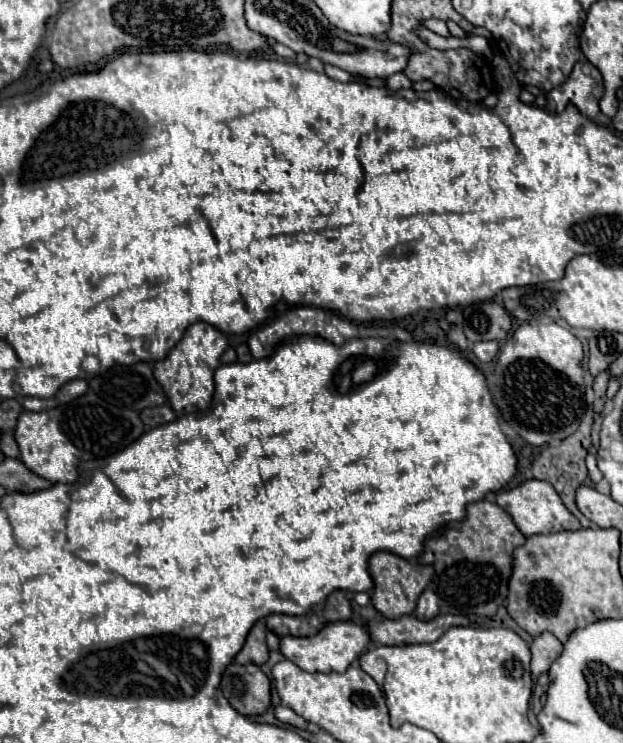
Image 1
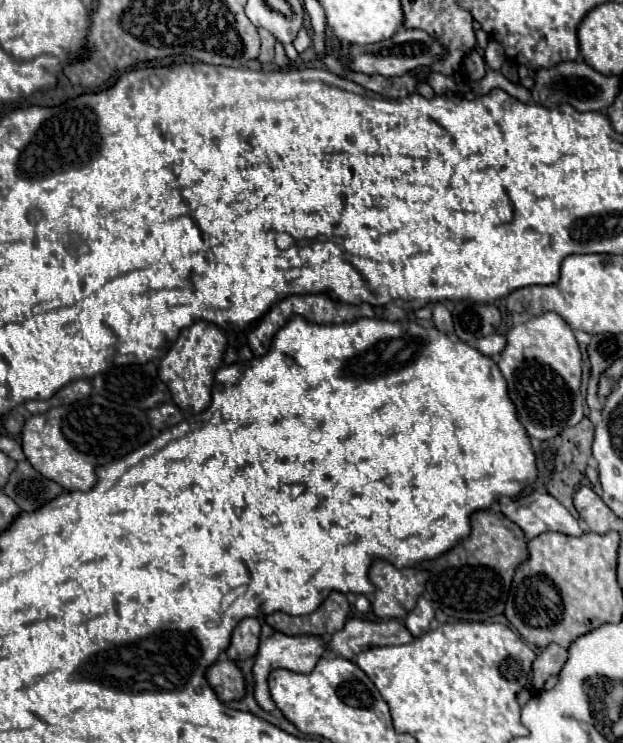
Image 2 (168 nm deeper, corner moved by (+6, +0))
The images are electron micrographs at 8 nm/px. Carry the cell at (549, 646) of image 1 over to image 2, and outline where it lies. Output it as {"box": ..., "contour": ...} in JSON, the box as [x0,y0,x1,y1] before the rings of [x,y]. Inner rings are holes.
{"box":[532,644,568,690],"contour":[[[550,644],[548,648],[542,650],[542,654],[536,658],[534,666],[532,666],[532,688],[534,690],[542,690],[544,682],[552,676],[552,674],[560,674],[564,662],[568,660],[568,650],[558,646],[558,644]]]}

